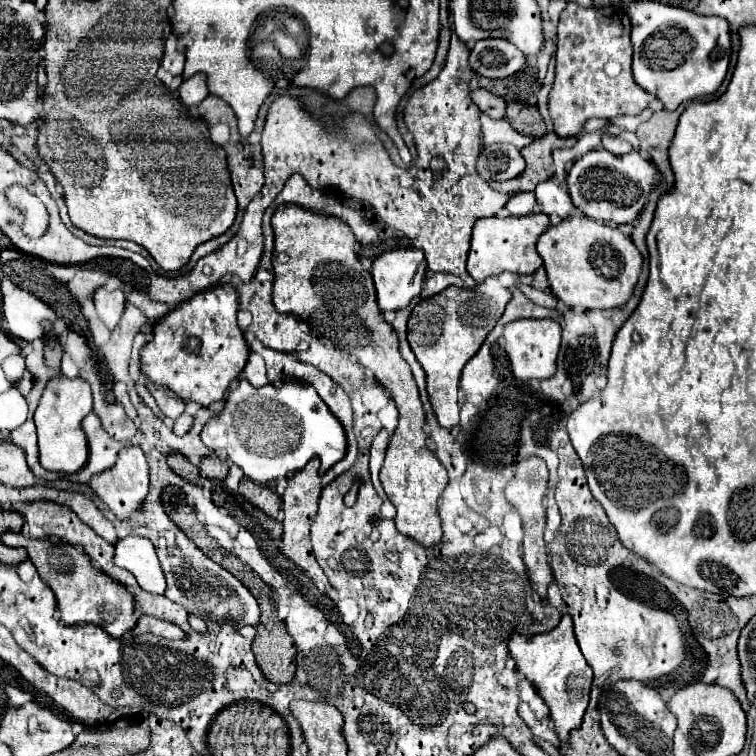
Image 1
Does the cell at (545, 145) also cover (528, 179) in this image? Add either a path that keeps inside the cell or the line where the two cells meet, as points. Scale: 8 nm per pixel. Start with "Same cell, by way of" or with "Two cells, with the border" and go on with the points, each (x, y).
Same cell, by way of (531, 163)

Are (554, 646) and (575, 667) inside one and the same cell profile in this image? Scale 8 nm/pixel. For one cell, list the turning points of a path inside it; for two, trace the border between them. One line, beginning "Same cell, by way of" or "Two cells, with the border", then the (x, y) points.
Same cell, by way of (567, 651)

